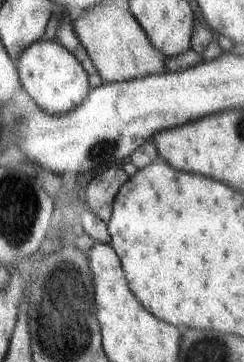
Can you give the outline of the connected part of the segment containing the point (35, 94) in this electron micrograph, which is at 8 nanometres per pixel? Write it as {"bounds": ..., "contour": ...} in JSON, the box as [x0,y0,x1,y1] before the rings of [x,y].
{"bounds":[18,38,92,114],"contour":[[[57,38],[52,42],[41,40],[30,46],[18,60],[25,90],[46,112],[68,114],[82,106],[92,92],[90,73],[83,62]]]}

